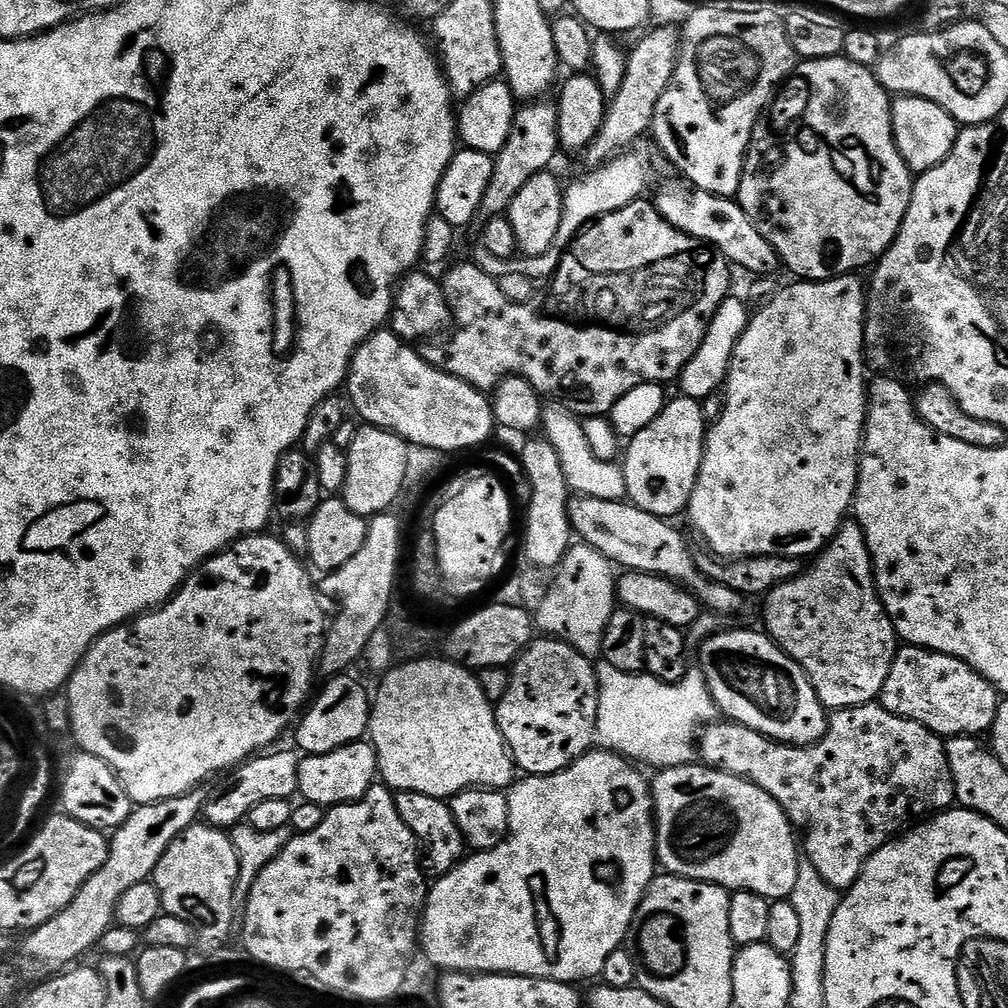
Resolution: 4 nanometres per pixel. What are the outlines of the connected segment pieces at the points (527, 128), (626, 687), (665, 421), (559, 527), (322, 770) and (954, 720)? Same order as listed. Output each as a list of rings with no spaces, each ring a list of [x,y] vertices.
[[[532,104],[521,107],[516,114],[515,126],[506,146],[497,155],[496,175],[493,179],[493,191],[507,196],[515,196],[534,176],[545,171],[556,152],[561,151],[558,134],[558,110],[556,104]]]
[[[603,662],[597,663],[595,670],[596,683],[600,686],[595,743],[603,751],[614,752],[617,756],[623,756],[625,760],[640,766],[649,764],[652,770],[691,764],[697,759],[698,733],[713,723],[718,716],[718,709],[712,701],[702,673],[690,670],[678,682],[667,684],[647,674],[619,672],[614,670],[614,666]]]
[[[683,394],[676,400],[668,400],[654,422],[627,441],[628,453],[625,451],[622,456],[622,467],[628,491],[627,499],[655,516],[676,518],[672,516],[678,515],[679,512],[681,515],[687,509],[694,486],[698,482],[698,474],[704,457],[705,439],[706,421],[703,403]]]
[[[528,438],[518,460],[528,475],[532,497],[528,500],[528,521],[524,524],[524,556],[536,568],[555,569],[573,543],[572,521],[568,519],[570,489],[558,462],[558,450],[543,438]]]
[[[362,739],[338,750],[330,750],[330,754],[304,756],[298,766],[296,791],[305,801],[327,810],[340,804],[352,804],[356,800],[361,800],[377,780],[376,751],[367,739]]]
[[[904,646],[892,660],[878,703],[890,710],[890,714],[910,718],[941,738],[976,738],[981,735],[979,732],[987,733],[992,727],[998,693],[993,684],[966,662],[928,648]]]

